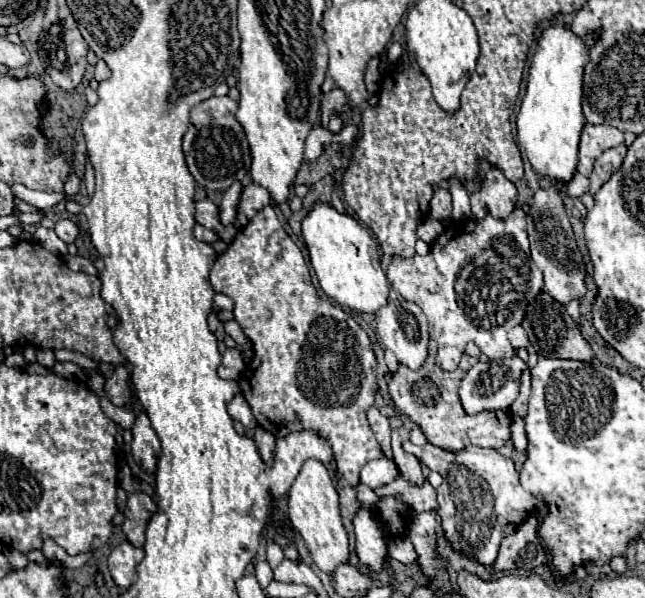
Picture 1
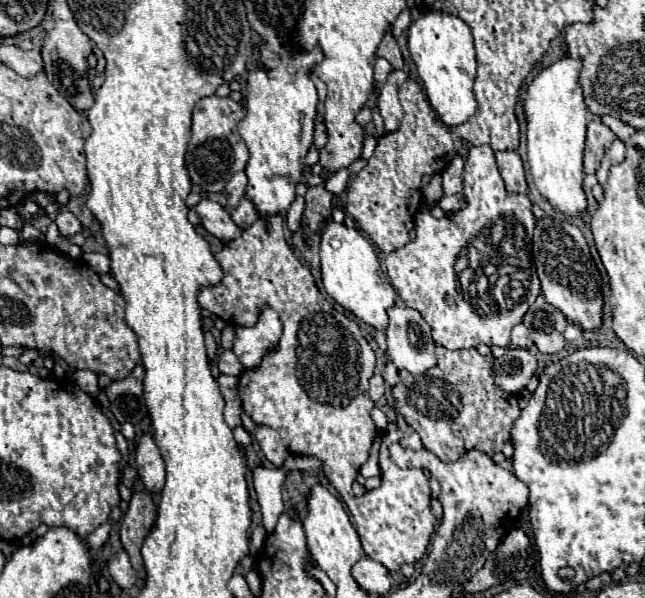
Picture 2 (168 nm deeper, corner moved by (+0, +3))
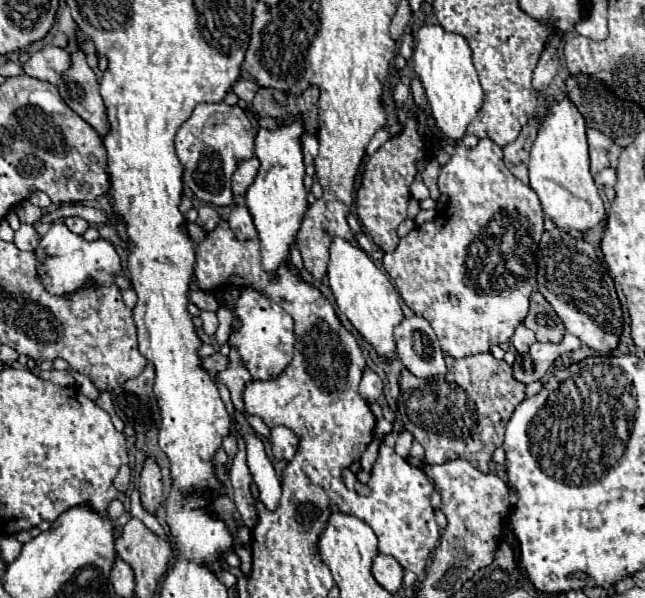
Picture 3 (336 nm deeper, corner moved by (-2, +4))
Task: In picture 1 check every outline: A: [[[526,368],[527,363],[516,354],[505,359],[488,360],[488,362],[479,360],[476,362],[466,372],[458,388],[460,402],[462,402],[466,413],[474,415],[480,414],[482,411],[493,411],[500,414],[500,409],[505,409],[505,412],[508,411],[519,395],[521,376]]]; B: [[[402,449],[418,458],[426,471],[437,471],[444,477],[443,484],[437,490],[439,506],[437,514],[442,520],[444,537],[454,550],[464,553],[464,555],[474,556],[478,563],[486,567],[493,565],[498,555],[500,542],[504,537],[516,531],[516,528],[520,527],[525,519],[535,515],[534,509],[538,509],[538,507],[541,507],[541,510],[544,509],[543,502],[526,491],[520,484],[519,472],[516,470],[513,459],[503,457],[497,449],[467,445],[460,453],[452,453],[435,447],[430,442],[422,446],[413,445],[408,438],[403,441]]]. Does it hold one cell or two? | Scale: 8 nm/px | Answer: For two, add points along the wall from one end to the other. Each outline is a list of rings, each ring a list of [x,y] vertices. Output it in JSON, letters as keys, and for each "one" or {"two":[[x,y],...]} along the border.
{"A":"one","B":"one"}

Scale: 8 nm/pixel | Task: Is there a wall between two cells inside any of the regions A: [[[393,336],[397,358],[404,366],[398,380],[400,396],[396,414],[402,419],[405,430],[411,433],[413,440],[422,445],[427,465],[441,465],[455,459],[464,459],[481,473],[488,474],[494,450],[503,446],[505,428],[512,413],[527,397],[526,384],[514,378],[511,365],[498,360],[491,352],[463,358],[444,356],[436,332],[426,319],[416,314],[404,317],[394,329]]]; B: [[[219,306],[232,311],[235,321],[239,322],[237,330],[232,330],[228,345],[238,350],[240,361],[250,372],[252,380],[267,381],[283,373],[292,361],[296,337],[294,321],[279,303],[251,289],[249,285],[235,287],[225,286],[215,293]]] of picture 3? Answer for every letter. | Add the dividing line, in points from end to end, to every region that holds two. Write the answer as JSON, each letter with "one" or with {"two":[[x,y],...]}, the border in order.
{"A":{"two":[[445,356],[446,371],[444,374],[421,379],[404,368]]},"B":"one"}

